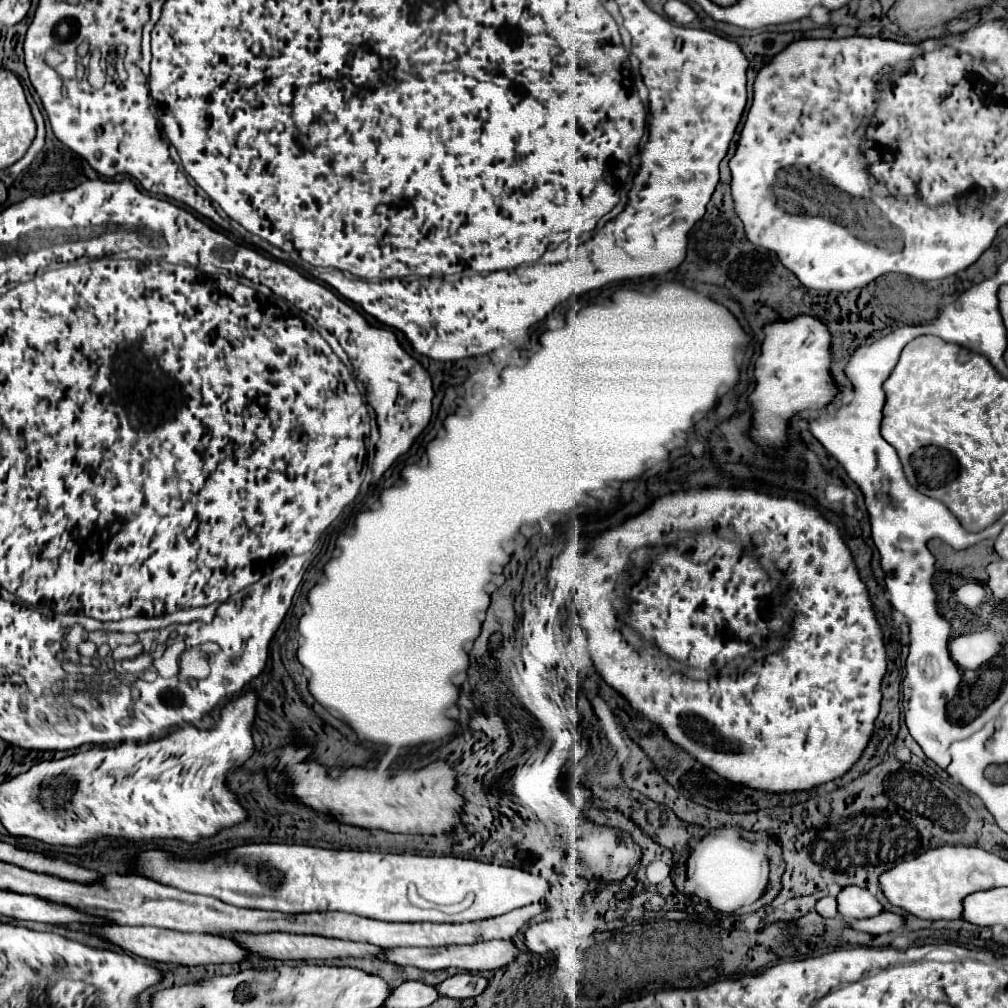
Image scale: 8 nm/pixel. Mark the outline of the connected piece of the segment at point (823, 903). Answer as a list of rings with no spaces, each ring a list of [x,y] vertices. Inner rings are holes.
[[[831,896],[821,898],[821,900],[815,904],[815,910],[817,910],[823,918],[835,918],[835,916],[837,916],[837,904],[835,904],[835,898],[831,898]]]

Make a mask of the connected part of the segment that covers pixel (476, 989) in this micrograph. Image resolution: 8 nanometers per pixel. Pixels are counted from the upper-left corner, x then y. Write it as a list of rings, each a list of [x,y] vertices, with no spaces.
[[[471,972],[455,974],[435,986],[439,996],[449,996],[449,998],[473,998],[479,996],[485,988],[487,988],[487,980]]]

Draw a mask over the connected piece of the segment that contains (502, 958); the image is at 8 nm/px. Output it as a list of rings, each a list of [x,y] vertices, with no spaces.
[[[489,940],[479,942],[471,946],[439,946],[439,948],[385,948],[383,960],[397,964],[397,966],[415,966],[421,970],[439,970],[439,968],[459,968],[459,970],[471,970],[471,972],[483,972],[483,970],[495,970],[505,964],[509,964],[515,954],[515,946],[509,940]]]

